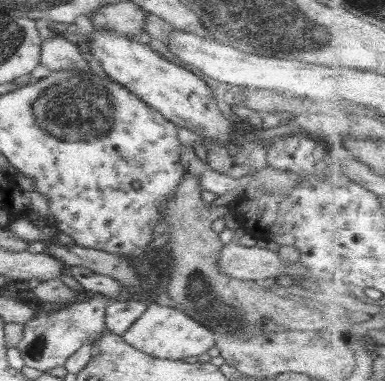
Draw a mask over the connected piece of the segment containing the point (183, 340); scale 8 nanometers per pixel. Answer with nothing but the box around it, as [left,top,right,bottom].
[122,302,217,361]

